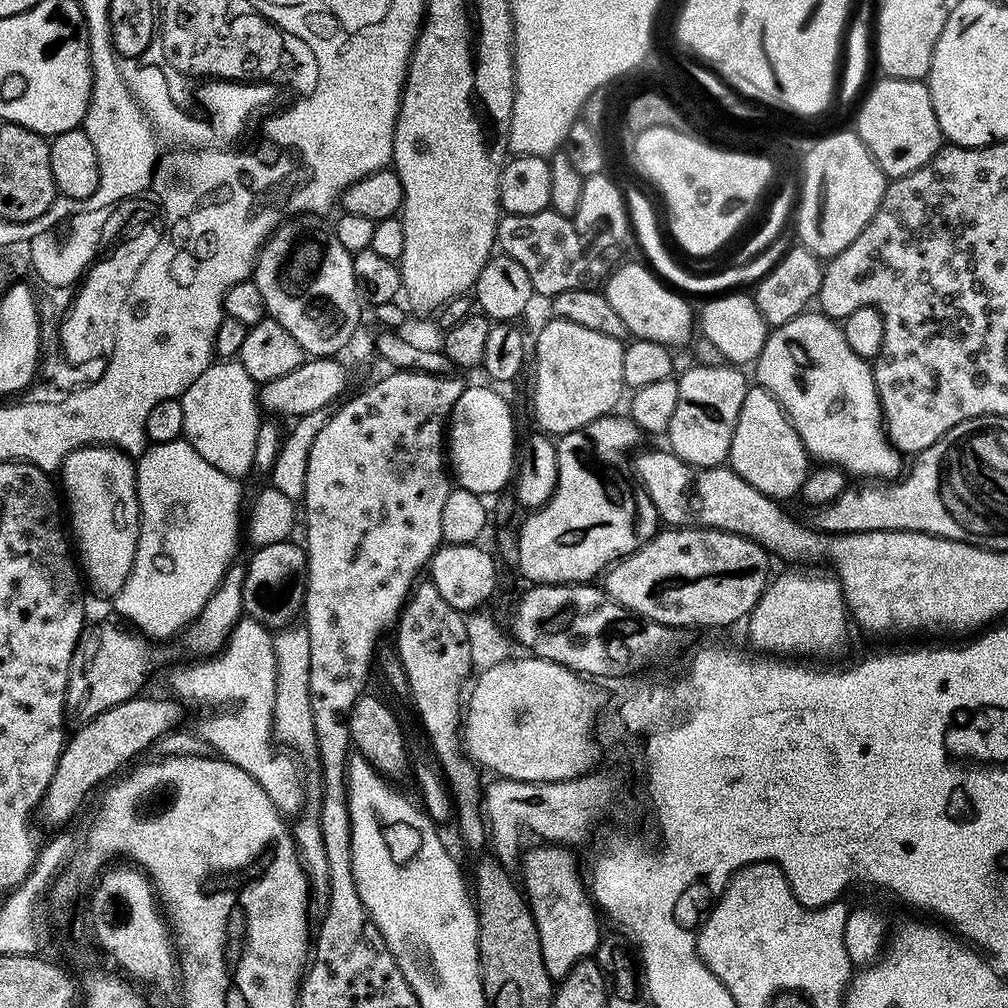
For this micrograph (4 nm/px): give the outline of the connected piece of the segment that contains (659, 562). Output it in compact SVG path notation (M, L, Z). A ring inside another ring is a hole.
M668 526L663 529L665 532L657 534L653 540L645 542L641 548L633 547L628 555L620 557L614 564L609 564L603 573L602 592L607 596L613 604L620 605L625 613L631 614L633 617L639 618L644 622L654 624L664 624L667 628L673 630L681 630L680 628L724 628L727 624L736 624L743 621L754 610L754 606L758 602L758 598L768 588L770 579L770 571L768 572L769 553L760 545L755 544L753 540L749 540L746 536L737 536L735 532L722 532L714 528L702 528L699 526Z

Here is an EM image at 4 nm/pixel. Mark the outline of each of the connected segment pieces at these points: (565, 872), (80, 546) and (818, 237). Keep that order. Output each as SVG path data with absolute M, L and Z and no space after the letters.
M544 842L541 848L532 848L523 853L523 891L531 905L533 920L537 924L538 938L541 939L542 958L546 970L554 982L562 981L578 962L595 957L602 943L600 928L596 925L597 909L590 899L586 880L576 869L576 860L567 852L567 847Z
M89 444L66 457L58 469L58 480L66 497L70 532L82 565L83 579L96 595L114 598L125 585L134 566L134 554L140 537L140 493L136 491L133 457L119 448Z
M848 130L848 132L836 132L833 136L821 135L819 137L819 148L812 152L811 159L808 159L808 181L807 188L804 194L804 208L801 218L795 221L796 232L800 235L799 243L803 247L808 248L818 258L831 258L837 256L842 250L846 250L846 246L850 246L850 242L854 242L854 238L858 238L858 234L862 234L862 230L870 222L870 218L878 210L878 206L884 197L884 189L886 187L886 177L880 167L876 165L876 159L868 153L868 147L861 142L860 137L856 135L855 131Z

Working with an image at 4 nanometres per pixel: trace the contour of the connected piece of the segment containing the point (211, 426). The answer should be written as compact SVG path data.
M220 360L209 364L183 392L180 401L183 439L194 446L194 450L210 466L236 479L244 478L244 475L253 471L262 410L258 385L238 360Z

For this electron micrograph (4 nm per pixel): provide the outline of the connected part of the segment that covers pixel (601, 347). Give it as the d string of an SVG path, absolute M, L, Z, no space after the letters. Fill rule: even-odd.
M552 318L534 340L534 356L536 352L536 385L532 388L532 412L548 434L563 434L585 428L590 422L609 415L612 407L626 392L624 375L622 374L622 358L625 345L614 338L606 338L606 334L598 334L595 330L586 330L586 326L578 326L569 320Z

